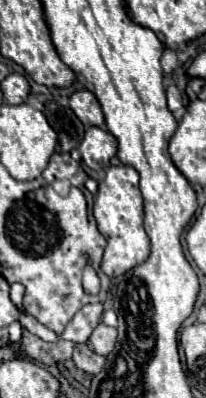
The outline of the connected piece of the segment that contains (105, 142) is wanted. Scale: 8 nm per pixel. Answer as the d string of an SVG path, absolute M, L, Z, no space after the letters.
M90 126L90 128L86 128L86 136L80 142L78 150L88 168L100 170L110 164L110 158L118 150L118 140L108 130Z

